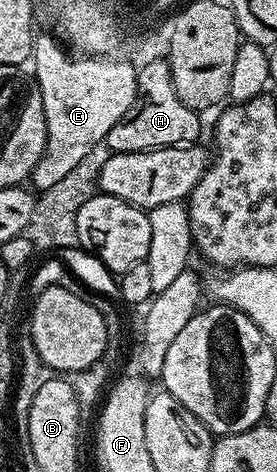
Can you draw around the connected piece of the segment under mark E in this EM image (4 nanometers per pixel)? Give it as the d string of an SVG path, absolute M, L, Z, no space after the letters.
M54 35L34 38L34 65L33 79L41 91L47 138L29 181L42 191L65 179L97 143L106 142L109 131L135 101L137 70L127 62L115 62L109 57L72 55Z

